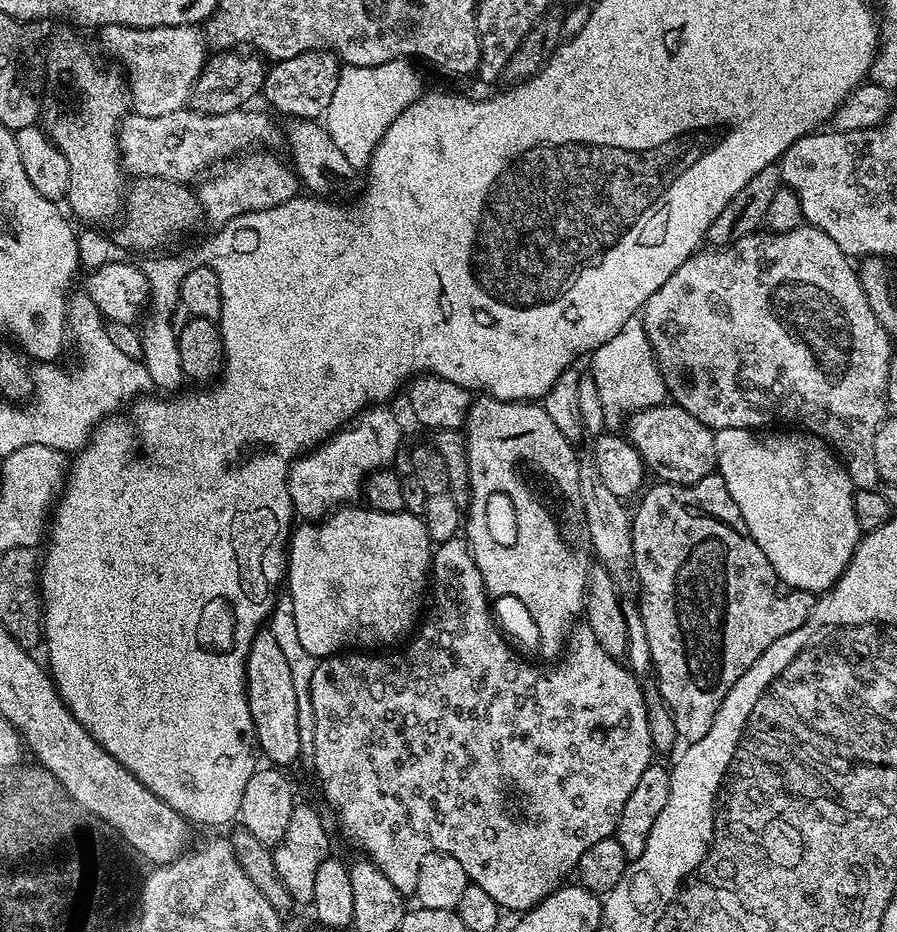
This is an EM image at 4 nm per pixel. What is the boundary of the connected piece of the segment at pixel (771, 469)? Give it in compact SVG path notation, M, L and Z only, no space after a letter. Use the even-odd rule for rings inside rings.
M717 428L715 429L714 450L716 451L716 472L726 482L726 490L730 490L730 498L734 498L734 506L738 506L738 514L742 514L742 522L746 522L746 530L750 530L750 538L758 542L758 550L770 558L770 566L774 566L774 574L781 585L797 588L803 592L823 594L836 585L836 580L844 571L854 554L856 545L862 535L858 526L858 518L854 518L854 498L856 492L850 482L850 474L839 455L819 436L811 435L803 430L753 430L751 428Z

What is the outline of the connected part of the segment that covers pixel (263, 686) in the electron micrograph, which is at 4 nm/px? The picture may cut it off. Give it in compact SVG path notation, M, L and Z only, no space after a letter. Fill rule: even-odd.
M262 630L254 638L254 642L250 646L250 654L248 655L248 662L246 664L246 680L248 682L248 705L250 706L250 718L254 722L254 730L256 731L256 742L259 748L259 751L262 753L263 759L264 756L269 765L272 766L285 766L284 764L292 764L300 756L300 700L302 704L302 696L296 693L296 676L292 673L292 664L288 661L288 656L286 653L285 645L279 644L275 640L273 634L269 630Z

